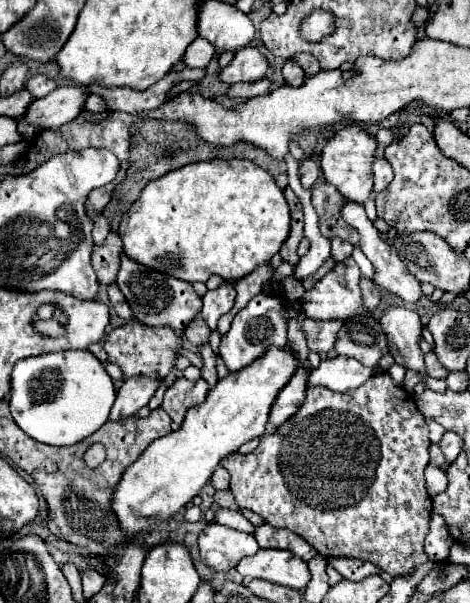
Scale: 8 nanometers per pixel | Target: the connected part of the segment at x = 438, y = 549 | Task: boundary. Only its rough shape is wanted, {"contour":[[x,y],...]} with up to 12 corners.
{"contour":[[433,514],[425,540],[427,558],[449,558],[453,536],[443,518]]}

